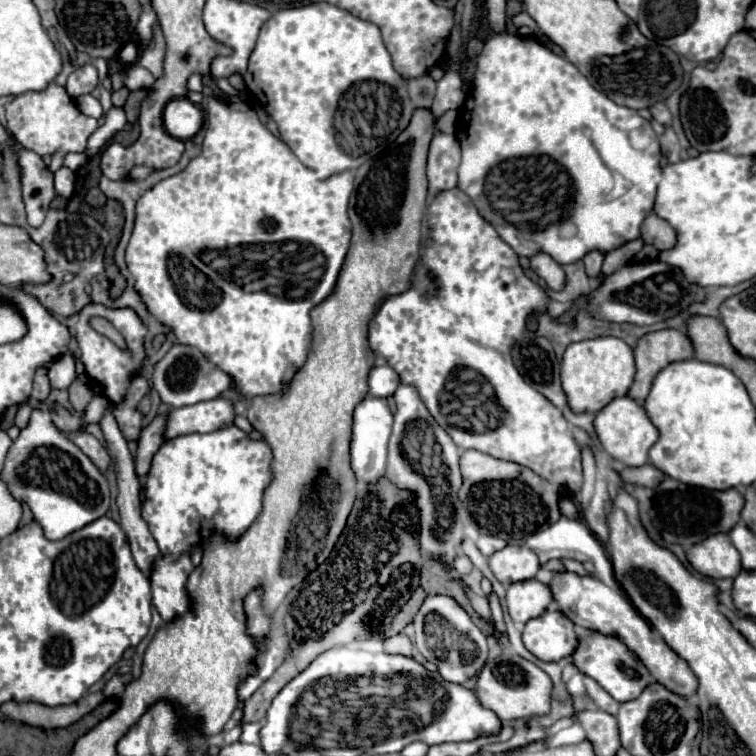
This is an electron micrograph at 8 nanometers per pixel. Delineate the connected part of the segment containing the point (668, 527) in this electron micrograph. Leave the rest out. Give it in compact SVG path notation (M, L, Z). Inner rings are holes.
M665 478L655 488L655 510L659 518L657 532L665 544L693 546L711 534L729 532L729 528L737 524L741 508L743 508L743 494L739 494L735 488L705 490L705 488L687 486L673 478Z

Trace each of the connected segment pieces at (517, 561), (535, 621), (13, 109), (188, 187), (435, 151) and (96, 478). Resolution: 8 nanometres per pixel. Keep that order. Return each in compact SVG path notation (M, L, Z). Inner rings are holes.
M505 546L489 556L489 568L501 584L529 580L539 570L539 558L525 546Z
M545 610L541 616L531 618L525 624L523 644L539 660L557 662L573 654L573 648L577 646L577 634L567 616Z
M51 82L41 92L25 92L15 96L5 106L5 120L9 132L21 142L27 150L39 154L41 158L53 156L57 152L83 152L87 138L97 130L97 118L83 114L75 100L65 92L63 86Z
M214 97L207 100L207 134L203 140L203 150L195 156L185 170L179 174L161 180L153 188L149 188L139 200L135 208L135 226L129 238L129 246L125 250L125 264L129 274L133 276L133 290L139 296L141 304L147 312L169 330L173 342L179 346L191 346L203 352L215 366L231 374L233 388L239 390L241 398L255 398L255 396L271 396L283 394L297 370L305 364L311 342L313 342L313 326L311 326L311 310L321 304L327 296L333 294L339 272L345 264L345 256L351 244L351 220L347 216L349 196L353 192L353 178L355 174L341 172L331 176L329 180L317 180L309 168L305 168L291 152L289 146L283 144L277 136L273 136L257 118L255 110L245 102L219 102Z
M435 132L429 148L429 162L427 162L429 192L441 192L441 188L455 188L457 166L459 166L457 138Z
M31 404L27 426L11 444L1 480L9 484L11 494L29 506L49 540L61 540L75 530L105 516L109 510L109 484L103 472L69 440L53 422L53 416L41 406Z

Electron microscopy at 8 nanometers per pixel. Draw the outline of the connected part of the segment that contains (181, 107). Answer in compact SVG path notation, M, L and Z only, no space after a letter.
M187 97L173 98L165 106L165 129L173 138L193 138L199 132L201 122L201 108Z

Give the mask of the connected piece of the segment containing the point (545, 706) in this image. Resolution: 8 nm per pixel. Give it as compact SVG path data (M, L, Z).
M501 654L485 662L479 672L473 688L481 706L493 710L501 720L517 720L531 718L549 712L551 704L551 680L549 676L537 668L533 662L517 656L517 654Z

